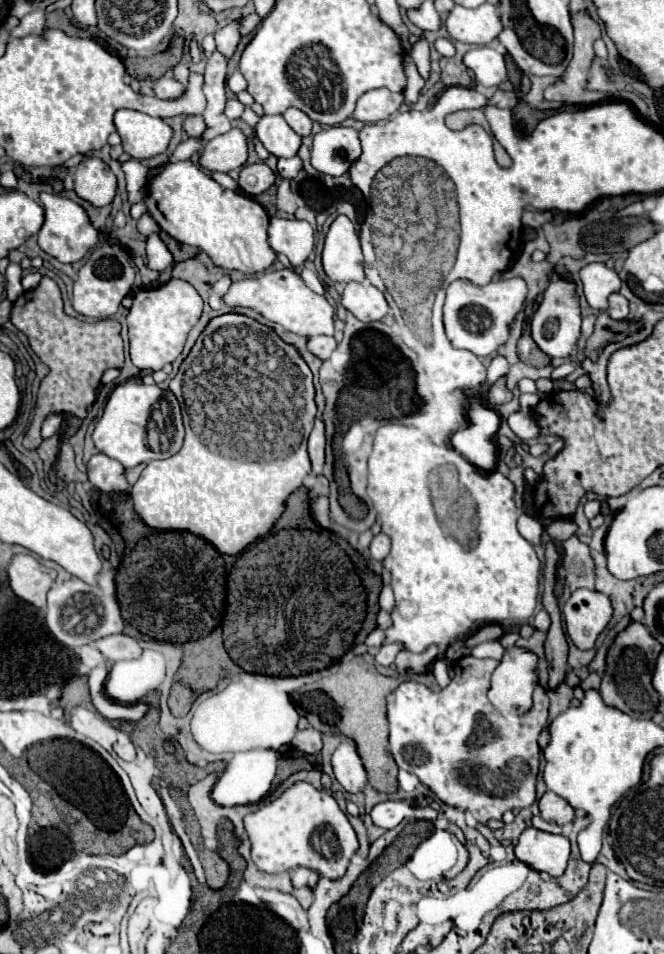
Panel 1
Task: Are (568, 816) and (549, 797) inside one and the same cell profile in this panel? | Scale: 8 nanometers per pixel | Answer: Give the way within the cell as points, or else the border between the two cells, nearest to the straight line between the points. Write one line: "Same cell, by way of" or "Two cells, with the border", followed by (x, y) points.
Same cell, by way of (555, 807)

